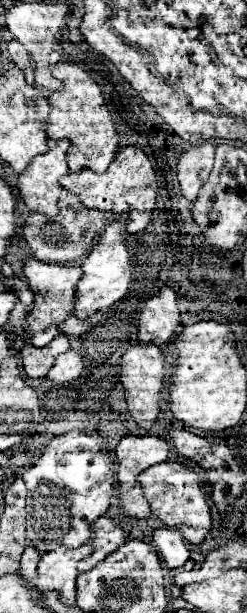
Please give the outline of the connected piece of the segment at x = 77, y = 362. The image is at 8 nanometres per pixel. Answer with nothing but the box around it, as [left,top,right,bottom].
[46,350,84,384]

